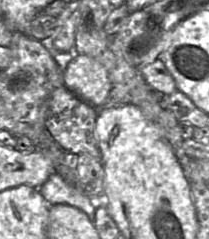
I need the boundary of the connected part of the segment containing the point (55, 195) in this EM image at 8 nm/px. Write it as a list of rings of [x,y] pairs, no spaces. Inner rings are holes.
[[[59,174],[49,176],[39,191],[49,205],[68,204],[83,211],[94,223],[95,207],[79,186],[67,183]]]

